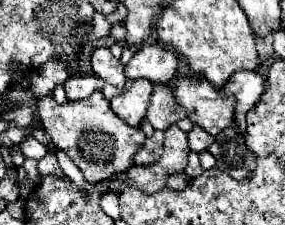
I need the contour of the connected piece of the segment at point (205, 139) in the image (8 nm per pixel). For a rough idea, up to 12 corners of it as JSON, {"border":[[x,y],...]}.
{"border":[[200,125],[188,133],[190,149],[200,153],[208,149],[214,137]]}

